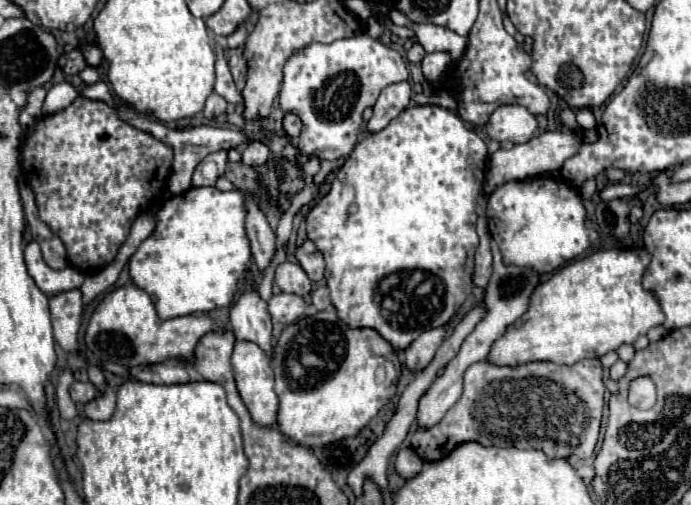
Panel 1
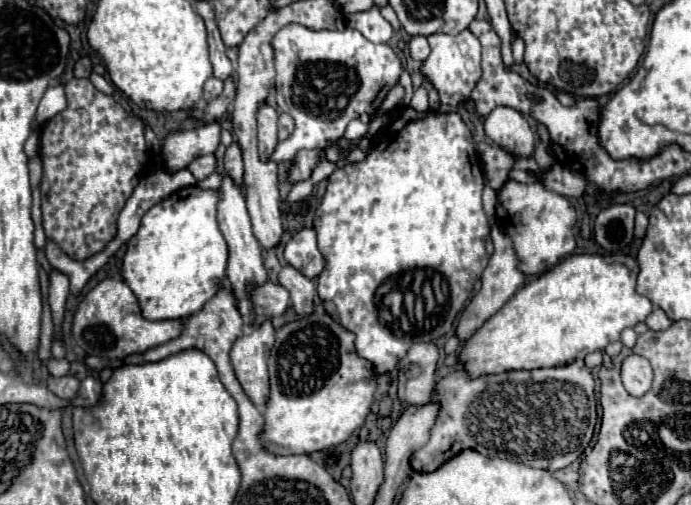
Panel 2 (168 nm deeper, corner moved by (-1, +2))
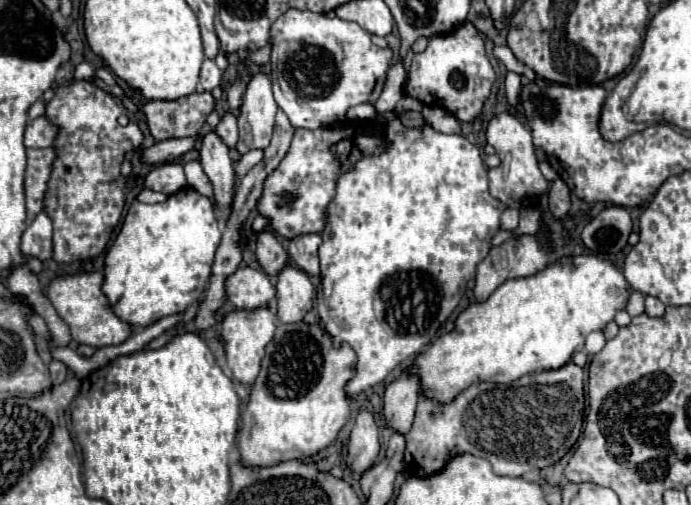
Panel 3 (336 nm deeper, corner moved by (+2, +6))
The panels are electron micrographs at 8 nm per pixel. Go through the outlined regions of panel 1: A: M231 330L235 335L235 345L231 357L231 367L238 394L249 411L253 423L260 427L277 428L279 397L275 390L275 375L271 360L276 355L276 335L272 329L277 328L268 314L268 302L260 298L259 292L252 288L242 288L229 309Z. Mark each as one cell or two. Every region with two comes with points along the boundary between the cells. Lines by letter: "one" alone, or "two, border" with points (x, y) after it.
A: two, border (235, 340), (248, 340), (255, 343), (270, 360)

